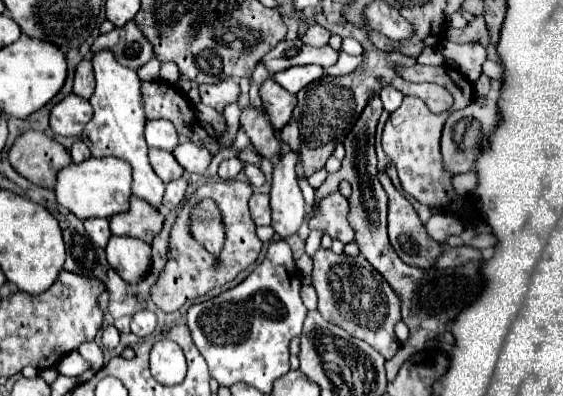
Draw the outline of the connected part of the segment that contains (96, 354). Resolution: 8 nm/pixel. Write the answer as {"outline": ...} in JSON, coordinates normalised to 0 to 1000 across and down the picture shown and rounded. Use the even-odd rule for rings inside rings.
{"outline":[[[162,861],[162,866],[147,866],[137,886],[140,886],[144,902],[155,907],[169,932],[183,927],[183,886],[179,886],[179,876],[176,876],[172,866],[165,866],[165,861]]]}

